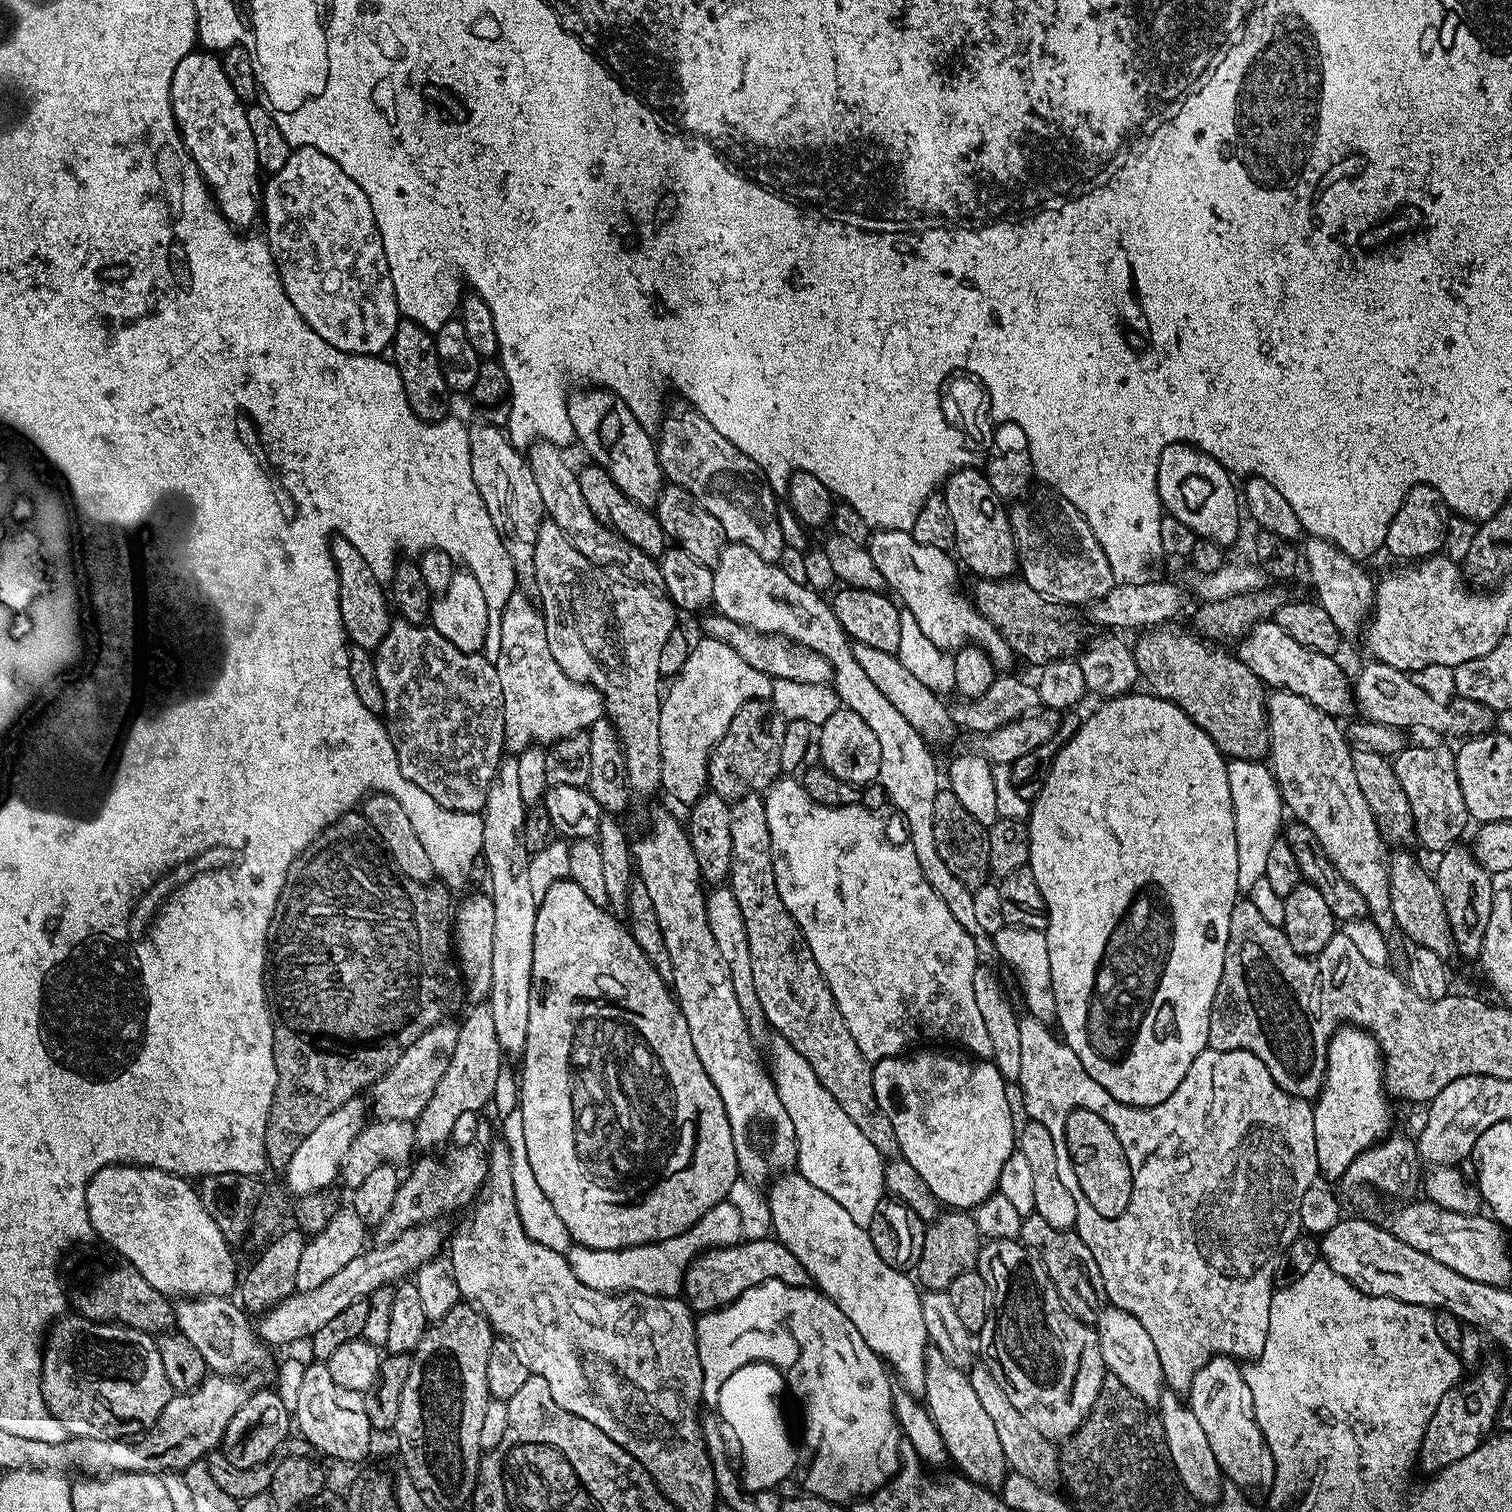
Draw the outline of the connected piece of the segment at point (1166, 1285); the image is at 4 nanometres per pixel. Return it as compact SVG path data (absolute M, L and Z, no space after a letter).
M1024 1014L1020 1016L1018 1039L1022 1041L1022 1074L1019 1087L1024 1087L1024 1108L1031 1119L1038 1121L1046 1130L1050 1130L1050 1138L1054 1138L1054 1150L1058 1153L1058 1175L1066 1185L1066 1190L1078 1202L1078 1218L1075 1231L1090 1246L1090 1254L1094 1254L1094 1262L1098 1262L1098 1270L1102 1274L1104 1295L1107 1303L1113 1308L1126 1310L1154 1338L1154 1350L1158 1350L1158 1362L1162 1362L1164 1383L1177 1394L1187 1393L1188 1387L1194 1382L1194 1374L1214 1356L1230 1356L1237 1362L1251 1362L1262 1354L1262 1346L1266 1346L1266 1334L1270 1330L1270 1302L1274 1285L1272 1275L1278 1266L1280 1255L1301 1235L1299 1207L1306 1190L1317 1183L1320 1167L1318 1154L1314 1146L1314 1114L1312 1104L1307 1100L1286 1094L1274 1078L1270 1078L1270 1070L1253 1052L1230 1050L1219 1052L1213 1048L1205 1048L1194 1062L1190 1062L1190 1070L1186 1070L1186 1078L1178 1082L1178 1088L1166 1102L1153 1108L1135 1108L1129 1104L1118 1102L1086 1074L1082 1062L1078 1062L1078 1054L1070 1050L1063 1039L1049 1025L1038 1018Z

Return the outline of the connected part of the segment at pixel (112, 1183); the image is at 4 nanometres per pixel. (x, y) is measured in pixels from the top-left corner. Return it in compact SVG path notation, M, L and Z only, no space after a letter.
M112 1164L109 1168L98 1170L98 1174L88 1180L86 1190L86 1206L92 1231L116 1251L113 1253L117 1257L129 1260L138 1274L142 1274L142 1278L154 1286L154 1290L169 1298L231 1297L238 1288L236 1260L232 1257L233 1245L206 1210L199 1191L188 1184L191 1183L183 1176L163 1172L160 1168L145 1168L139 1164Z

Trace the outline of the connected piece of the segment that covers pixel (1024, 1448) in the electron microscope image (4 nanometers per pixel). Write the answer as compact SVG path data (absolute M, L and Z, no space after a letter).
M973 1365L969 1376L981 1405L985 1407L986 1414L992 1419L998 1438L1001 1439L1002 1452L1006 1454L1009 1469L1015 1475L1030 1478L1035 1484L1041 1486L1052 1486L1055 1480L1057 1483L1061 1479L1060 1454L1057 1445L1048 1440L1046 1434L1042 1434L1036 1427L1030 1426L1030 1422L1024 1415L1018 1414L1017 1408L1011 1405L1006 1390L1002 1389L987 1365Z

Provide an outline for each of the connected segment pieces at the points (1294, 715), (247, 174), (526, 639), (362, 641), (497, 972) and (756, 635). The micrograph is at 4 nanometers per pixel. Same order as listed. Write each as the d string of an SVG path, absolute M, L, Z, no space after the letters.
M1269 691L1266 707L1270 767L1285 809L1291 815L1293 812L1299 823L1314 830L1314 838L1318 838L1338 874L1362 894L1372 923L1377 924L1381 932L1391 933L1394 921L1388 881L1390 852L1374 822L1374 814L1370 814L1370 806L1366 806L1366 798L1362 798L1362 790L1358 790L1353 749L1345 733L1333 717L1306 702L1306 698L1298 698L1298 694Z
M193 50L178 62L178 70L174 70L172 83L172 113L176 125L180 127L180 136L184 139L186 150L194 158L198 170L204 175L208 191L212 193L216 207L226 217L228 223L236 230L248 230L252 223L257 223L262 212L262 173L258 154L254 150L254 134L250 134L248 108L245 101L234 94L234 86L230 86L230 78L226 78L221 57L208 50Z
M517 590L502 610L502 650L495 660L498 682L502 682L504 743L507 751L519 754L533 746L547 746L575 732L583 732L604 715L604 699L591 684L571 680L554 662L546 642L544 613L527 591Z
M336 538L330 544L332 550L332 560L336 564L338 574L338 586L340 587L340 609L342 610L342 620L344 629L348 634L349 641L360 648L375 650L380 645L382 638L386 638L386 630L392 625L394 616L390 611L390 600L380 589L380 584L376 581L378 577L377 569L371 560L368 560L350 541L343 538Z
M505 757L487 791L483 822L483 863L490 876L488 893L494 904L492 986L488 1005L493 1015L495 1037L505 1055L521 1057L526 1026L530 1020L530 974L533 973L534 923L539 901L531 893L531 853L523 837L527 807L522 802L516 757Z
M713 611L711 615L704 620L703 635L726 643L745 662L754 666L754 669L760 670L762 674L772 677L773 681L790 679L793 682L827 684L833 679L834 673L830 662L826 662L822 654L777 633L759 632L750 626L742 626L742 622L734 622L734 618L726 618L721 612Z

